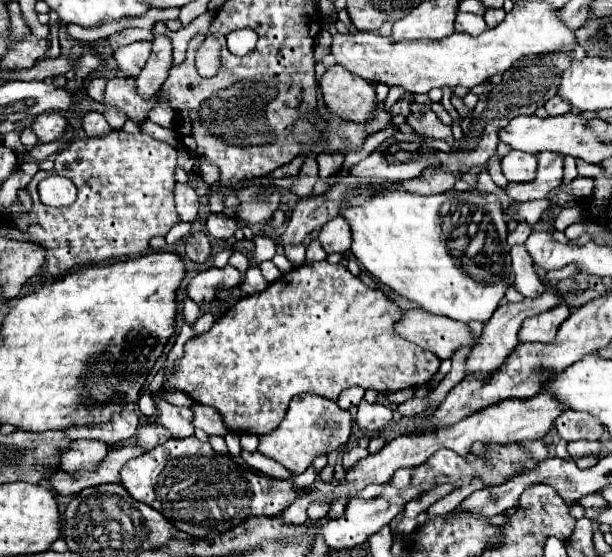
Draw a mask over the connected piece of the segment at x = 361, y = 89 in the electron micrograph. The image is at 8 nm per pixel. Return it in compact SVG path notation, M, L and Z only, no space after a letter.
M343 65L329 67L319 83L323 99L337 115L345 115L351 121L367 121L377 107L375 89L369 81L361 81L355 73L349 73Z

